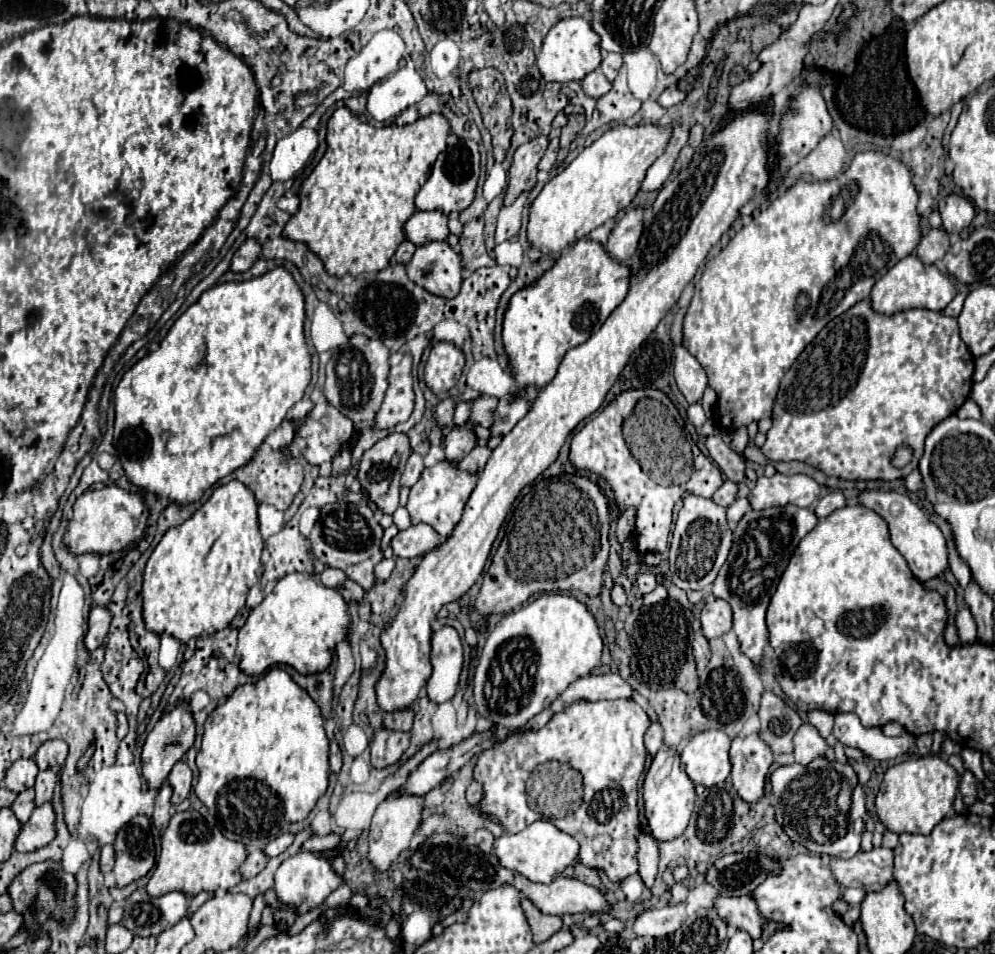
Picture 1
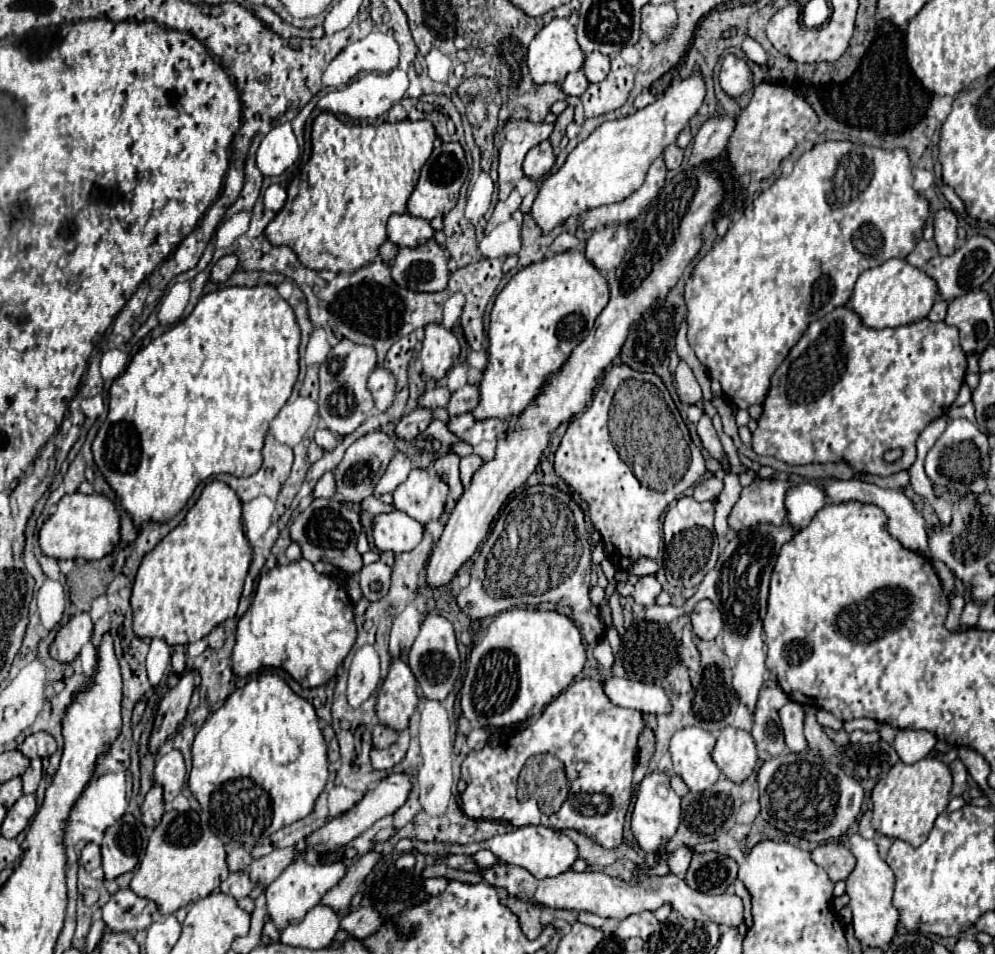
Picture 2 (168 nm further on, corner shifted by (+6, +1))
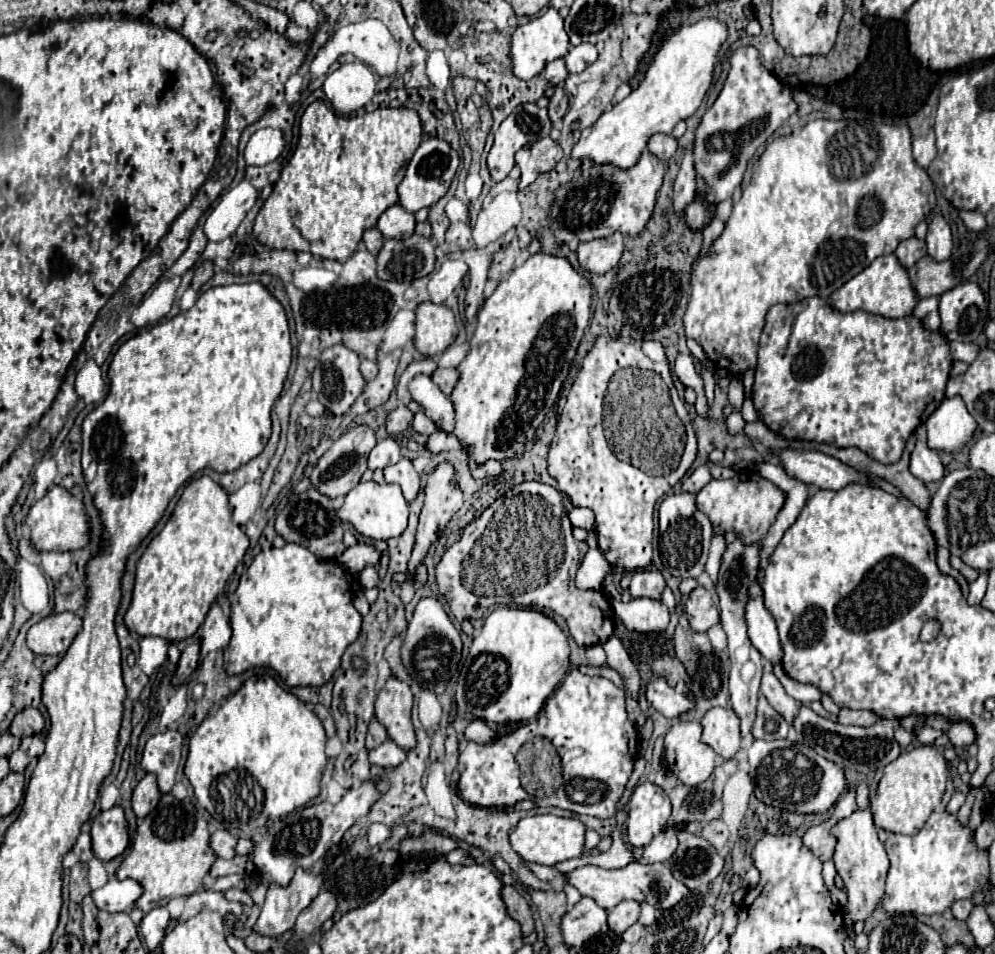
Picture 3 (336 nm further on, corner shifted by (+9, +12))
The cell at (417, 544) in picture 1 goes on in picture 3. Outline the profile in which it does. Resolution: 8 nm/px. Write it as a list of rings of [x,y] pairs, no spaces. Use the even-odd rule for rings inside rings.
[[[374,480],[370,482],[358,482],[346,496],[344,504],[338,508],[338,518],[340,522],[352,524],[362,536],[372,538],[372,540],[388,540],[402,530],[406,530],[408,522],[408,502],[404,500],[402,492],[394,484],[376,484]]]

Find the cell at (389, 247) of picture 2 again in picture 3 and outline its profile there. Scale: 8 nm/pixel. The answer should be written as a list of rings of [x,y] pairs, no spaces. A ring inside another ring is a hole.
[[[370,228],[370,230],[366,230],[364,232],[364,236],[362,236],[362,242],[366,244],[366,248],[368,248],[368,252],[370,254],[378,254],[378,250],[382,248],[382,242],[384,242],[384,236],[376,230],[376,228]]]

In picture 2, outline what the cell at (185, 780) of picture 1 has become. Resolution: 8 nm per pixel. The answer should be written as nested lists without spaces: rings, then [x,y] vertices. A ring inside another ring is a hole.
[[[173,749],[167,755],[157,757],[155,781],[163,787],[165,803],[171,803],[181,793],[181,789],[187,781],[187,771],[185,771],[183,755],[177,749]]]

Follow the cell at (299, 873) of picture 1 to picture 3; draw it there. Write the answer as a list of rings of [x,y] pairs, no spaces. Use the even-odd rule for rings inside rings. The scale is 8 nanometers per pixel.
[[[298,870],[290,886],[268,886],[262,912],[252,926],[252,932],[262,936],[282,936],[294,928],[298,914],[316,898],[322,884],[322,874]]]

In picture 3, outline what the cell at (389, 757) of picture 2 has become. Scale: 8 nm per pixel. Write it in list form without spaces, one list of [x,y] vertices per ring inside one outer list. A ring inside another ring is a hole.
[[[390,738],[382,746],[378,746],[370,752],[370,762],[382,770],[392,770],[398,764],[402,764],[404,760],[406,760],[406,752],[400,746],[396,746]]]

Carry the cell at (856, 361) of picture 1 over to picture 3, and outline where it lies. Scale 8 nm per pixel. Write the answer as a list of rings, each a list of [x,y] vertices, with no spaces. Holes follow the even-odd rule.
[[[806,298],[794,304],[774,304],[768,314],[766,314],[766,326],[762,330],[762,338],[760,338],[760,348],[758,348],[758,366],[756,366],[756,378],[754,378],[754,386],[752,386],[752,402],[754,408],[758,410],[760,420],[774,432],[780,434],[788,440],[814,440],[814,442],[824,442],[824,444],[832,444],[836,448],[860,448],[862,452],[866,452],[870,458],[874,458],[876,462],[882,464],[894,464],[900,460],[906,440],[910,438],[910,434],[926,422],[926,418],[940,406],[942,398],[944,398],[944,390],[946,390],[946,382],[950,378],[950,366],[952,366],[952,354],[950,348],[946,344],[946,340],[942,338],[940,332],[928,332],[922,328],[922,324],[914,318],[914,316],[904,316],[898,320],[888,320],[884,316],[876,316],[876,314],[868,314],[868,312],[850,312],[850,314],[842,314],[842,312],[834,312],[826,300],[822,298]],[[782,326],[790,326],[790,336],[788,336],[788,346],[786,352],[782,356]]]

